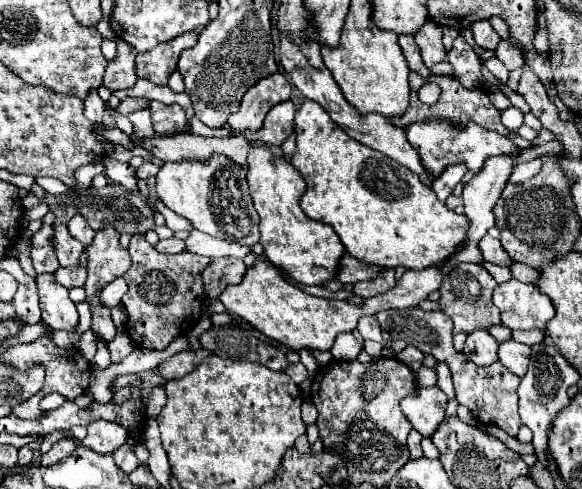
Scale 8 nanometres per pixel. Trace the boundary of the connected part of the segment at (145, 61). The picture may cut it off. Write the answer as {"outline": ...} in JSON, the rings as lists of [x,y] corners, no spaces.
{"outline":[[[188,31],[184,35],[178,35],[176,39],[162,43],[160,47],[154,47],[152,51],[138,53],[136,55],[136,77],[138,79],[150,79],[154,85],[166,85],[170,73],[176,69],[178,57],[186,47],[196,45],[200,31]]]}

